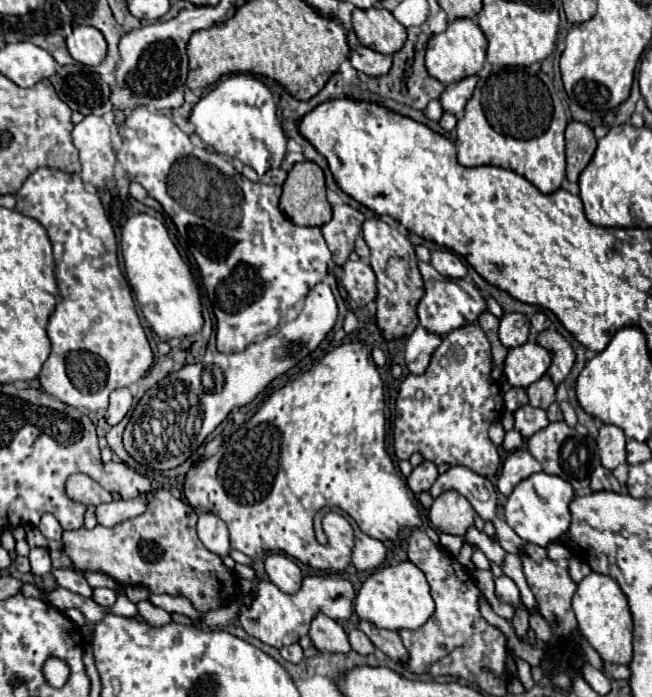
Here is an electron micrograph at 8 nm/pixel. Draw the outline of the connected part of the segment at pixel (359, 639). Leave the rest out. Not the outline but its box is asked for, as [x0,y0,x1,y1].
[349,628,375,654]

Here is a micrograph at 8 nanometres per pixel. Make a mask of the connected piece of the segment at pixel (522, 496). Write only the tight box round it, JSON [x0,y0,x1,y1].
[505,472,575,546]

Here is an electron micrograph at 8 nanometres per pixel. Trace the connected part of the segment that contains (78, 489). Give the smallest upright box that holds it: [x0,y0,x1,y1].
[67,474,103,504]

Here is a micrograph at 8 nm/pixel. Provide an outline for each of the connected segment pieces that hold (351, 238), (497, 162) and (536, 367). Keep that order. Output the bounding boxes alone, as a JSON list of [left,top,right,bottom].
[[321,204,365,266],[457,68,569,194],[505,342,551,388]]

